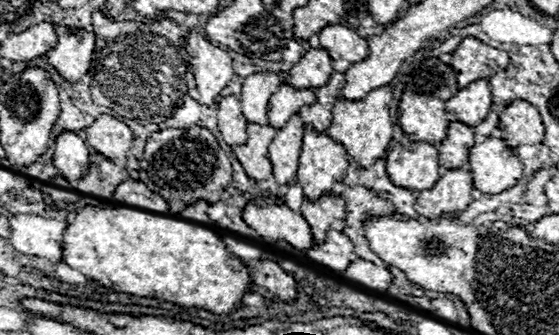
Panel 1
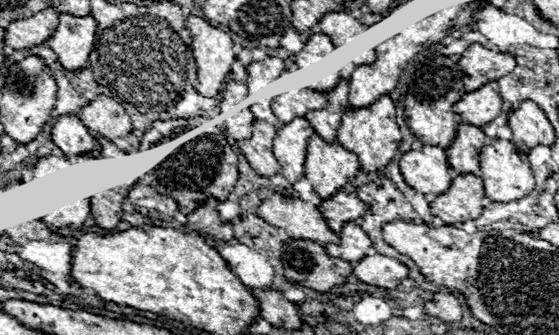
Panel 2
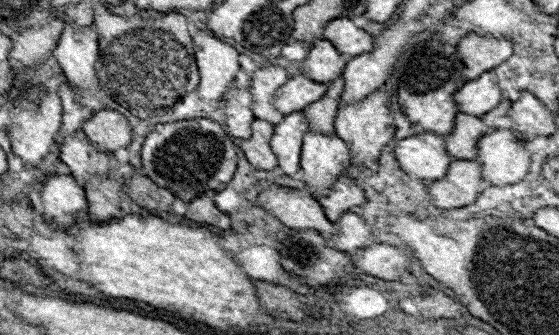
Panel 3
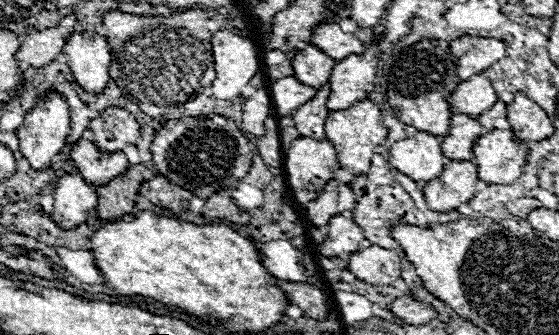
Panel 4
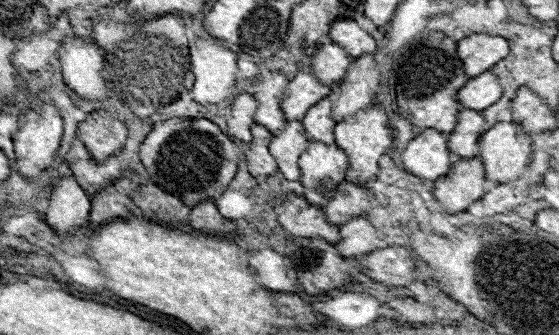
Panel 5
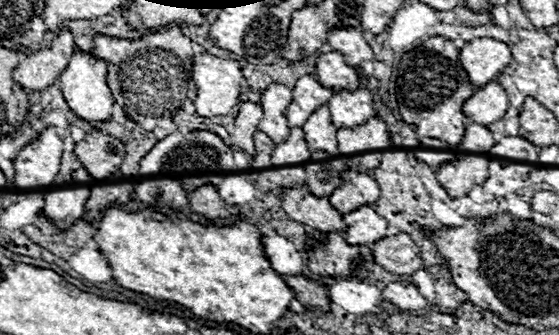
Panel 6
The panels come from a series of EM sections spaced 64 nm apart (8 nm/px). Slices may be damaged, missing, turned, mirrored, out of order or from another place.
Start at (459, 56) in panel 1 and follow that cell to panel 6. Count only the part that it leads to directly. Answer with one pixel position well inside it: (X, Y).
(484, 59)

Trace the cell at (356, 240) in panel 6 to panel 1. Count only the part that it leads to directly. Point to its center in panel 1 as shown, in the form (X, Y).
(336, 254)

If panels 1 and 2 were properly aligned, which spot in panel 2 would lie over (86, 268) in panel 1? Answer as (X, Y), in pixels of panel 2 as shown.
(86, 282)

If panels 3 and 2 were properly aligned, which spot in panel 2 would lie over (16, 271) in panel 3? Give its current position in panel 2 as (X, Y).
(19, 278)

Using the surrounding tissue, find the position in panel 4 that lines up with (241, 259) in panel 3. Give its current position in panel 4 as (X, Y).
(256, 255)

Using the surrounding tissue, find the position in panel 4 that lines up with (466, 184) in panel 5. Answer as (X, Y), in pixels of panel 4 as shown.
(460, 183)

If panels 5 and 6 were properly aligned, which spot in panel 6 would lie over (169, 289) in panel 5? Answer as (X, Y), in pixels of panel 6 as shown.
(170, 274)

